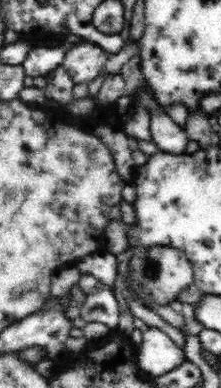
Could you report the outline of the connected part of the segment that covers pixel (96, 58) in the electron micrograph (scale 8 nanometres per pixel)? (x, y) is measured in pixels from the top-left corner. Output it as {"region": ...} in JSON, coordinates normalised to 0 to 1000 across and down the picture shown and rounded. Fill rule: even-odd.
{"region":[[[376,103],[294,134],[276,170],[308,183],[339,216],[398,214],[452,191],[489,147],[489,134],[480,137],[452,116]]]}

